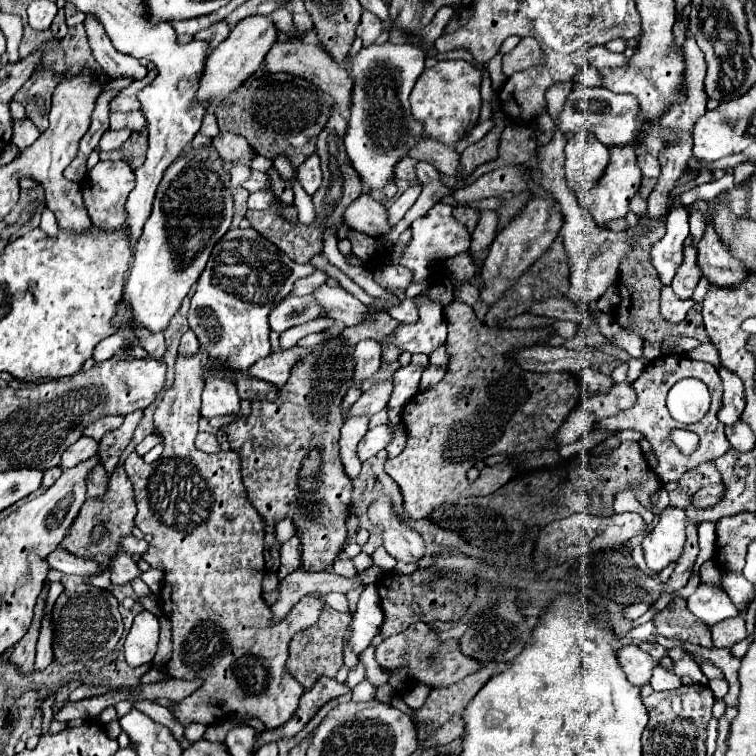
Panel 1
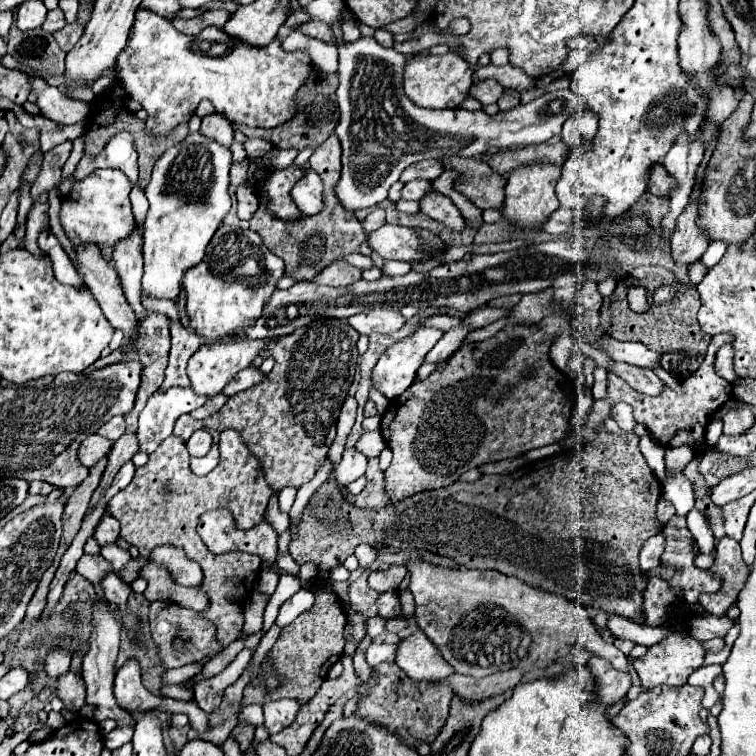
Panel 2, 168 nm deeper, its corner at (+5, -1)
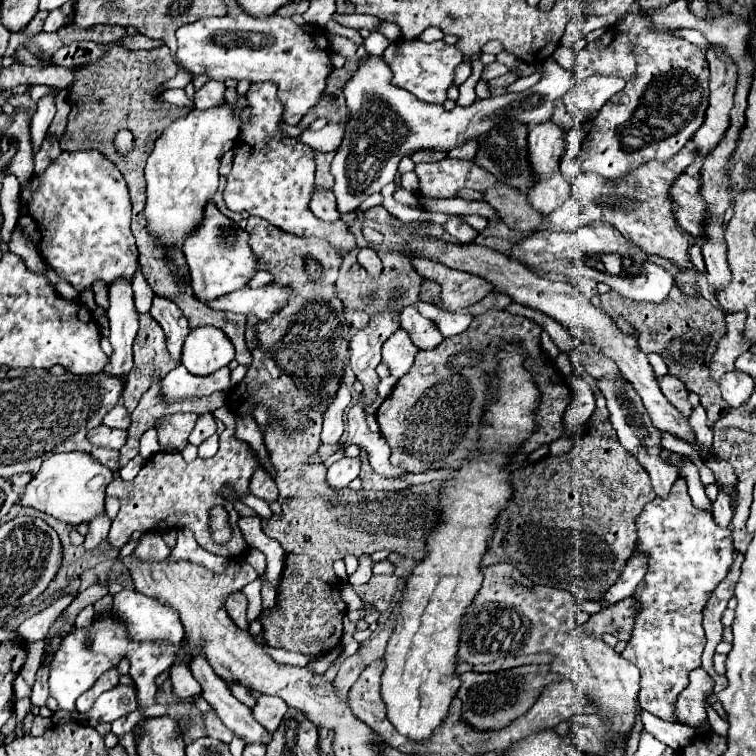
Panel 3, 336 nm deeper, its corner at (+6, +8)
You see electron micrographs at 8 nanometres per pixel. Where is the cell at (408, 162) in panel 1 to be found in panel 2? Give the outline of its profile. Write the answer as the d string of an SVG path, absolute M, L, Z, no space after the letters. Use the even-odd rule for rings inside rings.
M426 159L426 161L418 161L418 163L414 163L414 165L410 165L410 167L406 167L404 169L404 173L400 175L400 181L402 183L408 183L408 181L412 181L412 179L426 179L426 181L434 181L434 179L438 179L440 175L442 175L442 163L440 161L430 161L430 159Z

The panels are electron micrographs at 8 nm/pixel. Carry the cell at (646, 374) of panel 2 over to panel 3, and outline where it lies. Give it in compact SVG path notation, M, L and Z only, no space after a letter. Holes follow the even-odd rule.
M663 376L663 378L657 378L659 380L659 386L665 394L665 398L683 414L683 416L691 416L691 410L693 406L689 404L689 392L685 388L685 384L679 380L679 378L673 378L673 376Z

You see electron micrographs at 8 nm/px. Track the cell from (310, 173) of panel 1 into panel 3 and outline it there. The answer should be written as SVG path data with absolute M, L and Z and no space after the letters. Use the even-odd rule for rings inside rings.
M315 190L311 200L311 212L323 222L335 222L341 218L335 208L335 196L329 190Z

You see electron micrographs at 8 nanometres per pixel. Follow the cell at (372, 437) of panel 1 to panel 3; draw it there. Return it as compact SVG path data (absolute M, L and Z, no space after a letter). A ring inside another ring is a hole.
M341 458L339 462L335 462L329 470L327 470L327 486L331 486L333 490L343 490L347 488L361 470L361 462L359 458Z

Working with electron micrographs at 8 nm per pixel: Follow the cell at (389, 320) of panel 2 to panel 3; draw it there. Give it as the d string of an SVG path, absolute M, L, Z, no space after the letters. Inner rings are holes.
M415 306L403 308L399 312L399 318L401 318L401 328L407 330L409 336L417 338L419 350L433 350L443 340L437 326L429 318L423 318Z

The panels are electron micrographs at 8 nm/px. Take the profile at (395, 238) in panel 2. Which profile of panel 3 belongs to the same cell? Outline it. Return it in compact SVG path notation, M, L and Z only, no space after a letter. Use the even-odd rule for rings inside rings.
M419 240L417 242L417 252L429 260L435 260L435 262L441 262L449 268L455 268L455 270L463 270L463 272L469 272L469 274L477 274L481 278L489 278L489 282L493 282L495 286L501 286L501 292L505 292L507 296L511 296L513 302L519 302L523 306L529 306L529 308L535 308L551 318L555 318L561 326L565 328L575 328L575 326L581 326L585 328L591 338L593 338L593 344L599 346L607 356L611 356L619 370L623 372L623 376L627 376L627 380L633 384L633 388L637 390L637 394L643 398L643 404L645 408L649 410L651 414L651 420L653 420L653 426L657 430L663 430L663 432L669 432L681 440L685 440L687 444L693 446L693 450L699 454L701 462L713 470L713 476L717 480L717 486L719 490L723 490L729 498L731 498L731 504L735 504L737 500L737 476L733 472L733 466L729 464L729 460L723 460L715 454L701 454L699 450L699 444L695 440L695 432L693 428L689 426L689 420L663 396L661 388L657 386L657 378L655 378L655 372L647 360L647 356L639 350L639 344L635 338L623 334L615 322L611 322L601 310L593 308L593 304L583 298L571 284L567 282L553 282L553 280L547 280L547 278L539 278L535 276L531 270L527 270L523 264L519 264L517 260L501 254L501 252L495 252L491 248L485 248L485 246L479 246L479 244L463 244L463 246L455 246L455 244L445 244L445 242L439 242L439 240Z

